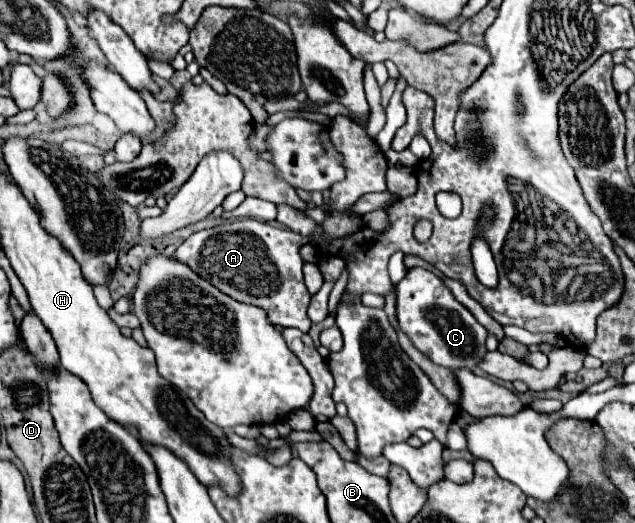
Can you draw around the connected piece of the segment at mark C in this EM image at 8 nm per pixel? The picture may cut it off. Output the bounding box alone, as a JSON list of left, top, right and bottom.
[395,268,487,370]

